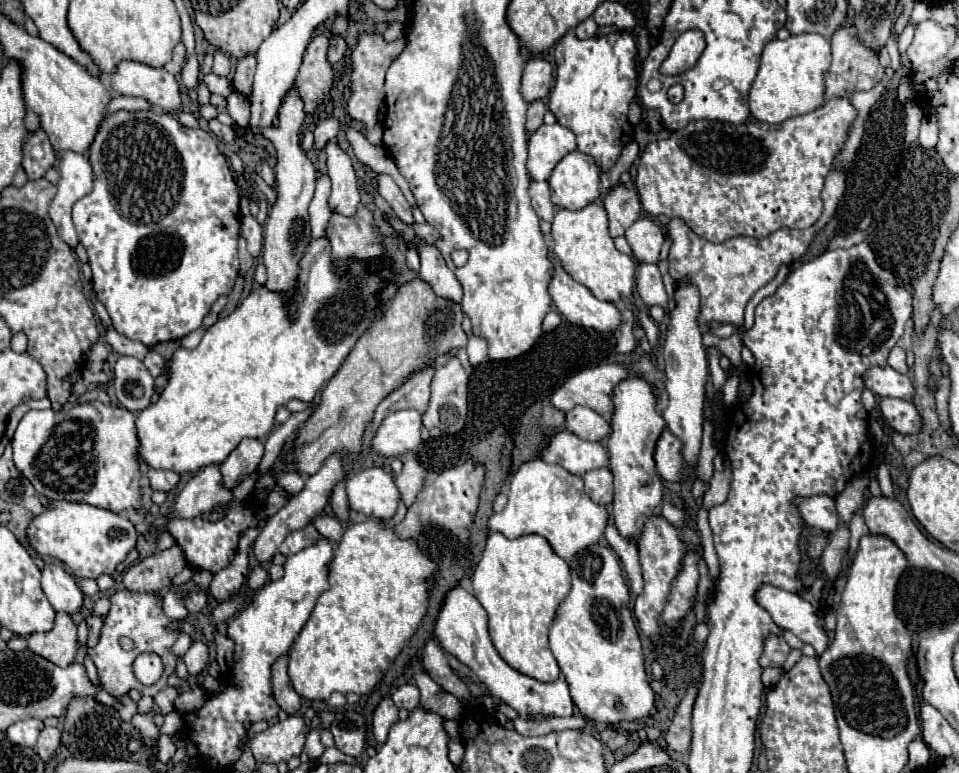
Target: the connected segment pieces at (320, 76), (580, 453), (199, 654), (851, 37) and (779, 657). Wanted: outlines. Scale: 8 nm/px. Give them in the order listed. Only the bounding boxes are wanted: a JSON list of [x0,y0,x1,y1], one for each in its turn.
[[294,37,334,115],[542,431,608,475],[184,641,208,677],[826,23,884,99],[760,633,790,667]]

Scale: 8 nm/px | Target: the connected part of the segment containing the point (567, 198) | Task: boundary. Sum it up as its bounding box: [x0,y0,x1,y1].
[548,151,600,209]

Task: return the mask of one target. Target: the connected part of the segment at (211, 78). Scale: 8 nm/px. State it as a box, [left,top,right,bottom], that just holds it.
[202,73,232,97]

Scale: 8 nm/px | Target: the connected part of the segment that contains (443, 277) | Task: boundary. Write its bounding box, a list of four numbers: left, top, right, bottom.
[418,243,462,303]

